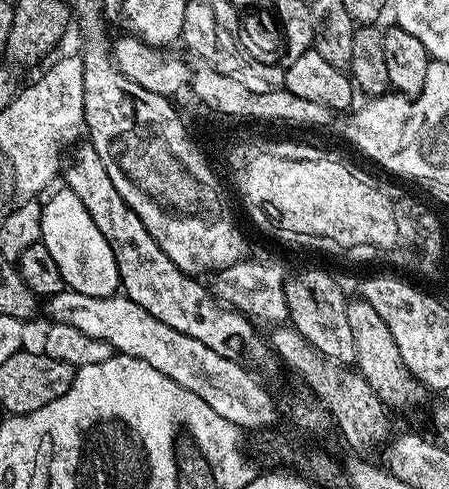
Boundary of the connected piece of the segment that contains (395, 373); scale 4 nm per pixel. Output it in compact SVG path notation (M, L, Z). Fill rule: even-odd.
M362 299L348 300L347 314L353 342L353 361L358 366L357 371L363 376L365 383L369 383L369 387L373 387L373 391L383 400L384 405L392 410L403 409L406 405L421 404L429 396L428 390L407 369L401 359L397 343L394 342L393 331L389 331L389 323L381 319L373 303Z

